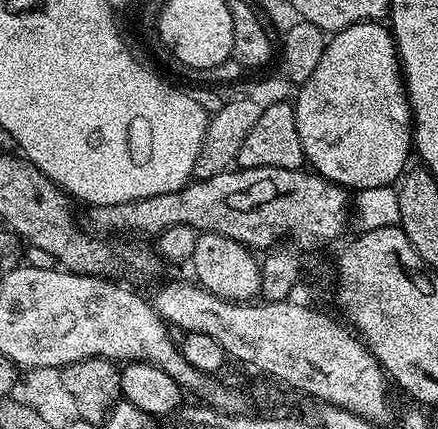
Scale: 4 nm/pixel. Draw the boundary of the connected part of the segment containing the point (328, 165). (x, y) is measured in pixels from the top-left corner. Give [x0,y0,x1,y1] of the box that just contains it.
[294,23,414,190]

